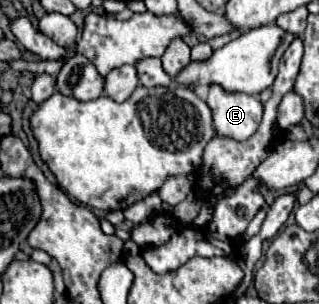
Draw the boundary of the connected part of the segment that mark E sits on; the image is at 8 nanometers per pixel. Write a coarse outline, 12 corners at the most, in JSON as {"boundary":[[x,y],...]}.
{"boundary":[[211,84],[205,102],[217,134],[247,140],[257,132],[257,96]]}

